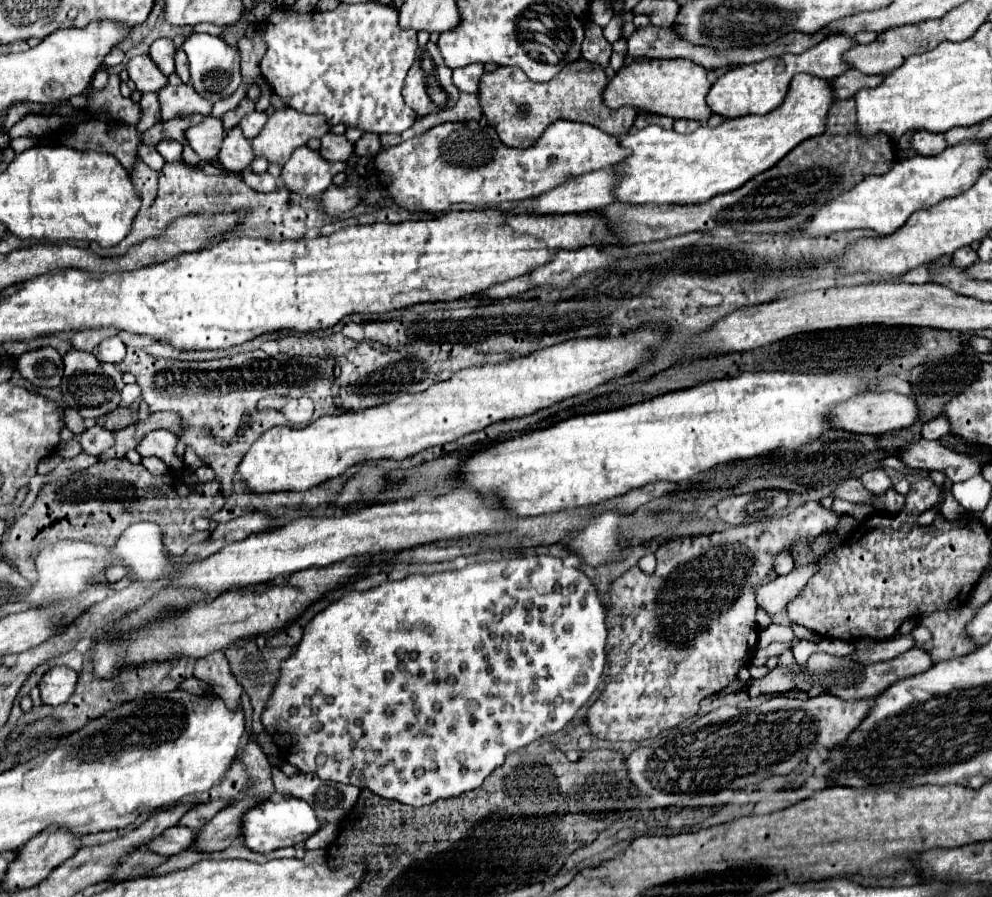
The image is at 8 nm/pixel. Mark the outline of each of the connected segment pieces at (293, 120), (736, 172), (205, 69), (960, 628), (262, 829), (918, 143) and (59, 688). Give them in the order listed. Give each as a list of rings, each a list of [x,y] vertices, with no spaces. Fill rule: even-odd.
[[[294,109],[274,111],[260,135],[252,139],[254,157],[264,157],[268,163],[284,165],[294,149],[306,145],[312,137],[322,137],[330,127],[324,117],[296,113]]]
[[[796,75],[784,103],[766,115],[744,115],[726,119],[718,127],[700,125],[694,133],[680,135],[658,125],[620,137],[620,145],[632,149],[632,155],[612,167],[616,183],[612,187],[614,201],[632,205],[698,205],[716,195],[740,189],[746,181],[774,167],[804,139],[824,131],[824,117],[832,105],[830,83],[818,77]]]
[[[192,35],[182,45],[182,49],[188,55],[190,81],[192,81],[198,95],[216,103],[216,101],[232,95],[236,91],[236,87],[242,81],[242,77],[240,77],[240,57],[238,57],[236,47],[226,45],[220,37],[214,37],[214,35]]]
[[[962,607],[954,611],[936,611],[924,615],[920,623],[932,631],[932,663],[958,659],[972,653],[972,645],[964,641],[964,625],[974,617],[974,609]]]
[[[282,797],[282,799],[268,799],[260,809],[252,809],[248,817],[244,817],[244,843],[248,849],[256,853],[270,853],[280,847],[290,847],[304,843],[320,829],[320,821],[312,805],[296,797]]]
[[[912,133],[910,137],[910,147],[918,153],[918,155],[926,155],[926,157],[932,157],[932,155],[938,155],[946,149],[946,141],[944,141],[944,135],[940,137],[932,137],[932,133]]]
[[[64,665],[52,667],[50,671],[44,673],[44,677],[38,683],[42,703],[48,703],[48,705],[66,703],[76,689],[76,681],[78,681],[78,673],[74,669]]]

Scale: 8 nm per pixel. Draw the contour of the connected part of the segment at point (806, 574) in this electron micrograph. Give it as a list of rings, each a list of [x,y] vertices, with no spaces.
[[[809,564],[806,567],[792,569],[792,573],[784,577],[776,577],[766,585],[760,585],[756,599],[758,605],[768,613],[768,615],[780,615],[786,611],[786,605],[798,595],[798,591],[806,585],[806,581],[816,573],[817,564]]]

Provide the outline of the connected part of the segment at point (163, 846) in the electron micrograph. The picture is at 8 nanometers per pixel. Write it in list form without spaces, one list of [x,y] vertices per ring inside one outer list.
[[[170,827],[166,829],[160,837],[156,837],[154,843],[150,843],[146,849],[150,851],[156,851],[160,855],[166,855],[166,857],[172,857],[180,851],[186,851],[192,847],[192,843],[196,841],[198,837],[198,831],[194,829],[188,829],[188,827]]]

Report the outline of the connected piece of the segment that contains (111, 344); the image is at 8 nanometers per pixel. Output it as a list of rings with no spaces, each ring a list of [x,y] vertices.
[[[108,337],[92,353],[102,363],[120,363],[126,357],[126,345],[120,337]]]

